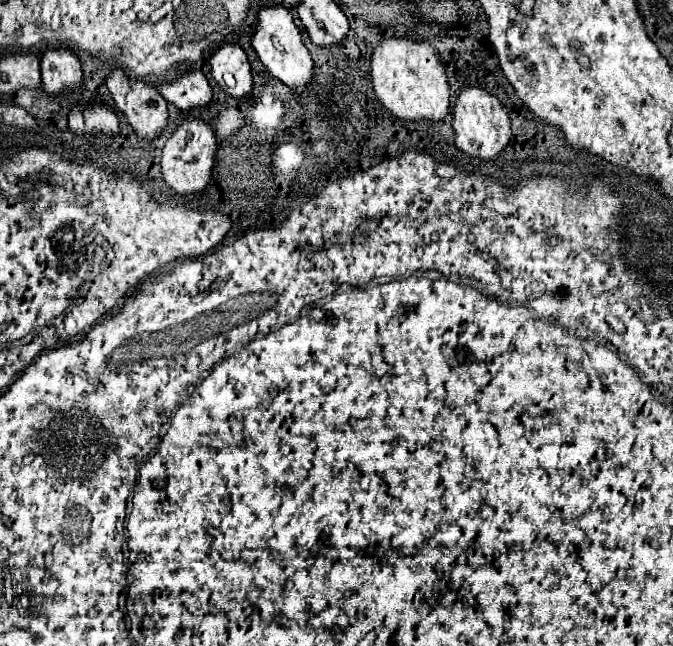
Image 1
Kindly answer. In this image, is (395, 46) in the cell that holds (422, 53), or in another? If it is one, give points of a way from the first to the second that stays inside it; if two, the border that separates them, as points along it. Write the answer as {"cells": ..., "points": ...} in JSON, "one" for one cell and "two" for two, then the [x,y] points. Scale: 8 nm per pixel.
{"cells":"one","points":[[409,47]]}

